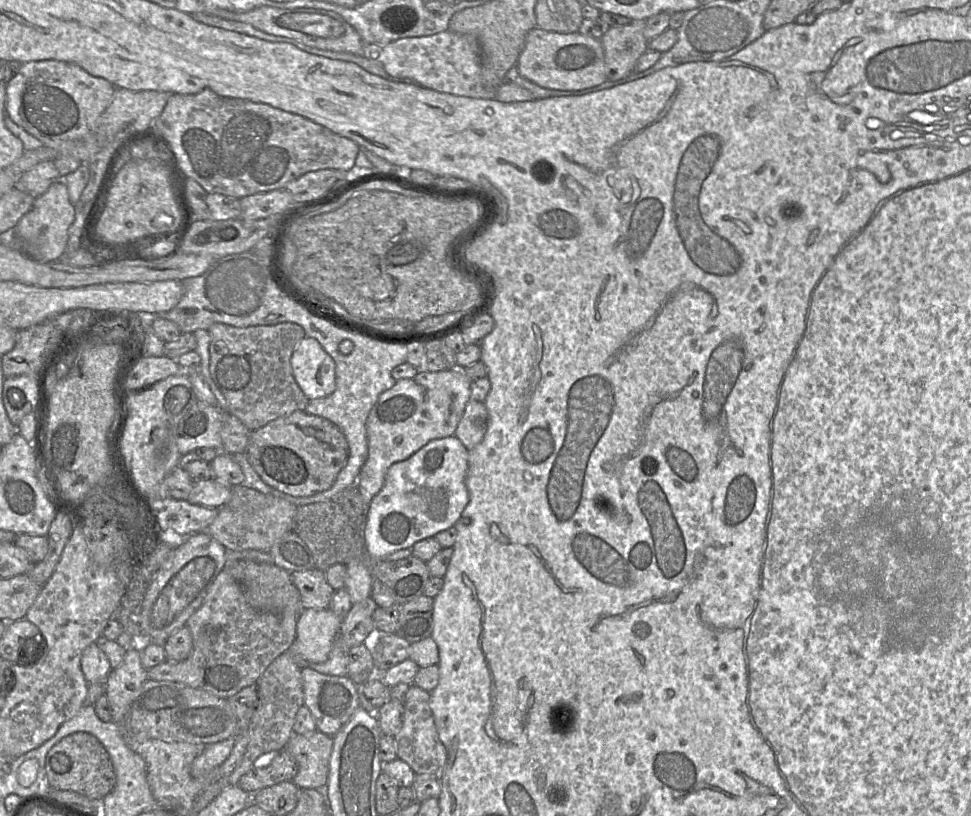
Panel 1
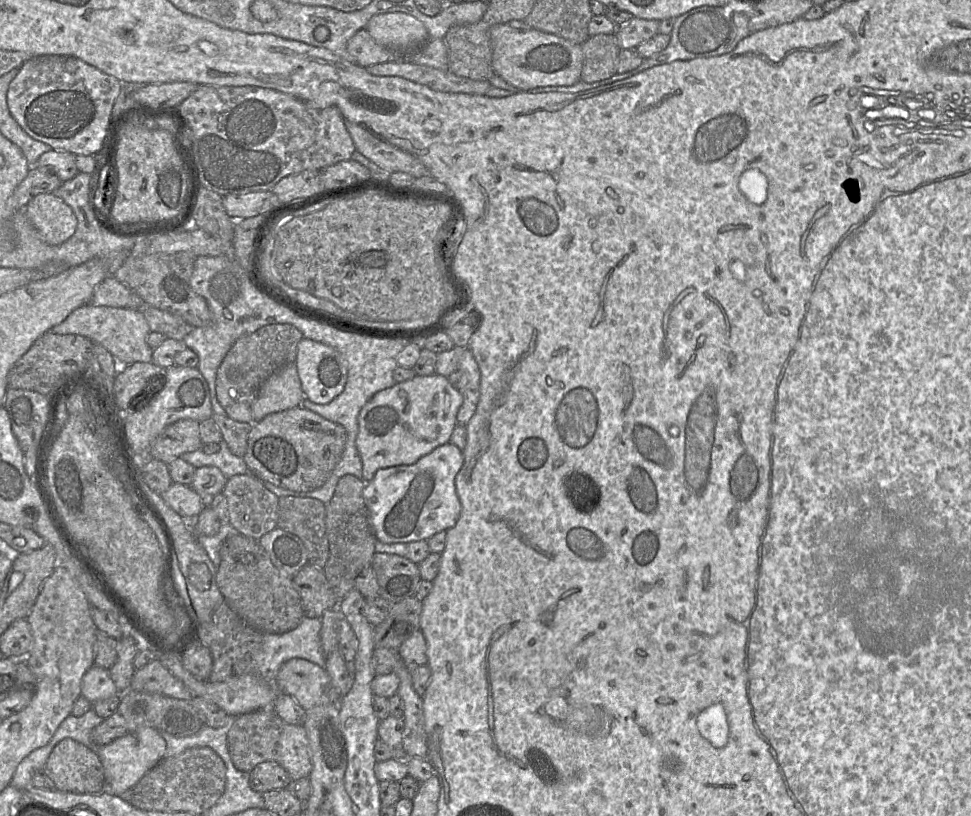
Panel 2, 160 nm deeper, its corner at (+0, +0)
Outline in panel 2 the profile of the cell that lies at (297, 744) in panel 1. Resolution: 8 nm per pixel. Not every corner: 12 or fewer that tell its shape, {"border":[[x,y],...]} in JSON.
{"border":[[273,709],[233,718],[227,747],[245,772],[266,761],[308,778],[303,725]]}

